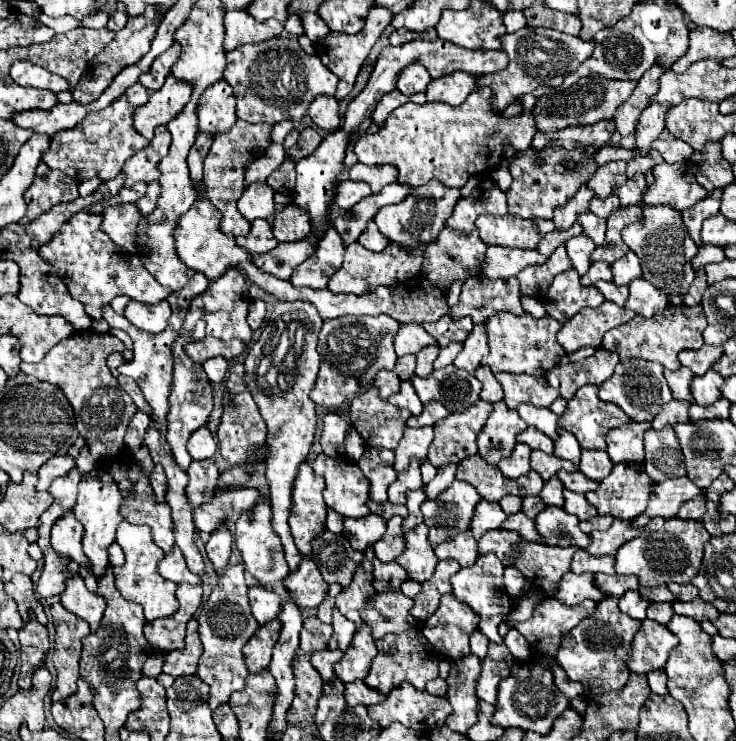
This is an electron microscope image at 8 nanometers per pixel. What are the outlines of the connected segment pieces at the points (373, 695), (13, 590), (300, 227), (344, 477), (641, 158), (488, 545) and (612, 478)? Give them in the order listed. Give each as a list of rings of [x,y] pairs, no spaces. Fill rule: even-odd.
[[[353,681],[353,683],[345,685],[345,701],[351,707],[355,707],[355,705],[365,705],[367,707],[367,705],[379,703],[383,699],[385,699],[385,695],[379,695],[379,691],[369,689],[363,681]]]
[[[15,575],[13,581],[5,585],[5,593],[15,599],[17,609],[19,609],[19,615],[21,615],[23,621],[29,619],[27,613],[29,613],[29,609],[33,609],[35,615],[37,615],[37,619],[39,619],[39,623],[43,623],[43,625],[47,623],[47,617],[43,613],[43,607],[41,607],[39,599],[33,593],[33,583],[31,583],[31,579],[27,575]]]
[[[289,203],[275,213],[271,227],[277,241],[301,241],[311,233],[311,217],[299,205]]]
[[[319,453],[311,463],[317,475],[325,479],[325,503],[327,507],[335,509],[343,517],[365,517],[369,515],[367,499],[369,499],[369,485],[363,477],[361,469],[355,463],[349,463],[341,457],[327,457]]]
[[[651,149],[647,155],[637,155],[627,163],[627,177],[635,177],[635,173],[645,173],[649,169],[653,169],[655,165],[659,165],[663,161],[663,157],[659,155],[659,151]]]
[[[495,529],[491,533],[485,533],[481,539],[479,539],[479,553],[495,553],[505,565],[511,565],[511,559],[509,555],[515,553],[513,547],[515,547],[515,541],[519,539],[517,533],[511,533],[511,531],[505,531],[505,529]]]
[[[623,461],[613,465],[611,473],[599,483],[599,487],[585,497],[597,507],[599,515],[633,521],[643,513],[643,507],[647,507],[651,485],[653,481],[647,477],[641,463]]]

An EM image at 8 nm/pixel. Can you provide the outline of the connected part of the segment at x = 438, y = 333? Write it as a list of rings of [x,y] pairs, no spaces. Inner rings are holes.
[[[445,315],[435,323],[425,323],[423,329],[437,341],[439,347],[447,347],[451,341],[465,341],[473,329],[473,321],[471,317],[451,319]]]

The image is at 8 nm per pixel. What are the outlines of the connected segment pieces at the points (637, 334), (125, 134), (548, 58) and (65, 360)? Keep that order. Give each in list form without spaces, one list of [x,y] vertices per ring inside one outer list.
[[[669,305],[663,313],[655,313],[655,317],[651,319],[643,319],[637,315],[627,325],[619,325],[607,331],[601,347],[605,347],[607,351],[619,353],[621,359],[639,357],[639,359],[661,363],[665,369],[679,369],[681,363],[677,359],[677,353],[683,349],[699,349],[703,345],[701,333],[705,327],[707,327],[707,321],[701,305],[695,305],[695,307]]]
[[[139,83],[131,85],[121,97],[117,97],[103,111],[95,111],[87,115],[79,125],[75,125],[75,129],[67,129],[51,137],[49,149],[43,153],[43,161],[51,169],[59,169],[75,177],[75,181],[85,181],[91,177],[99,177],[103,181],[113,179],[129,157],[133,157],[137,151],[149,145],[149,141],[139,133],[135,133],[135,127],[131,125],[135,109],[141,107],[147,101],[147,97],[149,97],[147,89],[143,89]]]
[[[523,27],[503,37],[503,51],[509,55],[509,67],[503,73],[479,77],[479,85],[485,85],[493,91],[491,105],[495,111],[503,111],[517,97],[533,93],[541,85],[561,87],[563,79],[573,73],[583,61],[587,61],[587,57],[591,57],[593,41],[583,41],[579,37],[571,37],[545,27]]]
[[[87,329],[59,341],[39,363],[21,363],[21,371],[25,375],[35,377],[37,381],[47,381],[65,393],[67,401],[73,407],[77,429],[81,437],[85,437],[95,459],[113,459],[115,453],[123,451],[125,429],[137,411],[133,399],[121,389],[105,363],[107,355],[115,351],[125,351],[123,343],[117,337],[111,333],[103,335]]]

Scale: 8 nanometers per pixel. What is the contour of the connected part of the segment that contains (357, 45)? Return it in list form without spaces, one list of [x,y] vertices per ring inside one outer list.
[[[373,7],[373,9],[369,11],[369,15],[367,15],[365,27],[363,27],[359,33],[355,33],[355,35],[329,33],[327,37],[323,37],[323,41],[315,43],[315,51],[317,51],[319,59],[323,61],[323,65],[339,77],[339,85],[337,85],[337,93],[335,93],[337,101],[343,101],[343,99],[351,93],[353,83],[355,83],[355,77],[357,77],[357,73],[359,73],[363,61],[367,59],[371,47],[375,45],[375,41],[377,41],[379,35],[383,33],[383,29],[391,23],[391,17],[393,17],[391,11],[387,11],[387,9],[383,9],[383,7]]]

